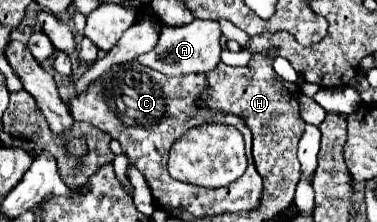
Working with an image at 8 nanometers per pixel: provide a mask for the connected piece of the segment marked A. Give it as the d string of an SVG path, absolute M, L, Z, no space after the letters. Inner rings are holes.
M194 20L186 26L164 26L160 32L160 40L154 46L154 50L138 56L138 62L142 66L150 66L158 72L164 72L166 76L180 76L180 74L192 74L192 72L210 72L220 64L220 24L216 20Z

